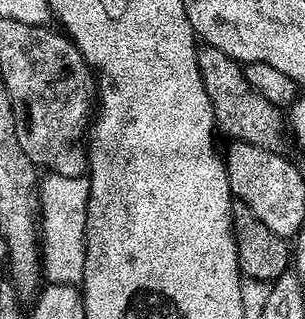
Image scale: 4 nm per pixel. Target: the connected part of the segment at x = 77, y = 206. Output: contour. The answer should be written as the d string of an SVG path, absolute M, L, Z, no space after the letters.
M47 173L39 186L43 276L52 285L78 286L85 275L90 180Z

